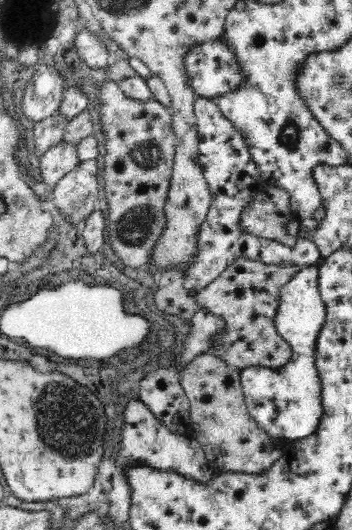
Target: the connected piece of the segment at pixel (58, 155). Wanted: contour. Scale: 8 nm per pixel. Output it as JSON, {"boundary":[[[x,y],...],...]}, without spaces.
{"boundary":[[[59,140],[40,154],[40,172],[44,182],[54,186],[69,170],[73,170],[79,162],[77,142]]]}

